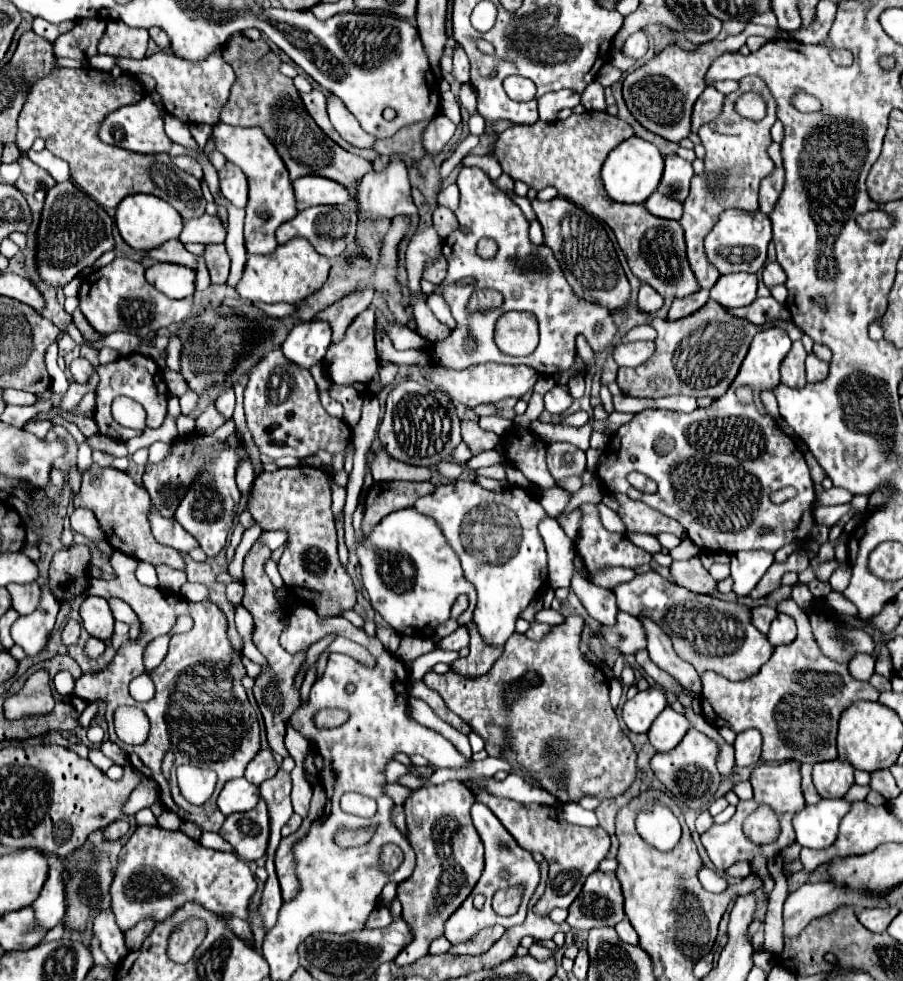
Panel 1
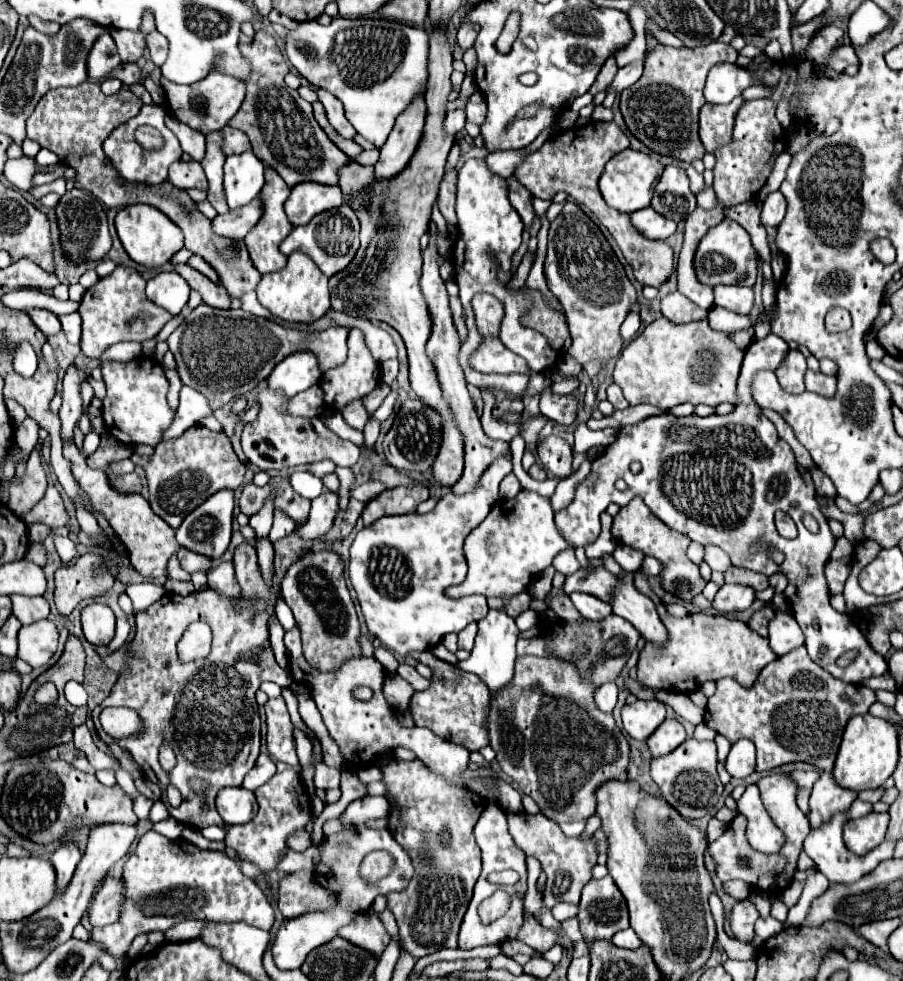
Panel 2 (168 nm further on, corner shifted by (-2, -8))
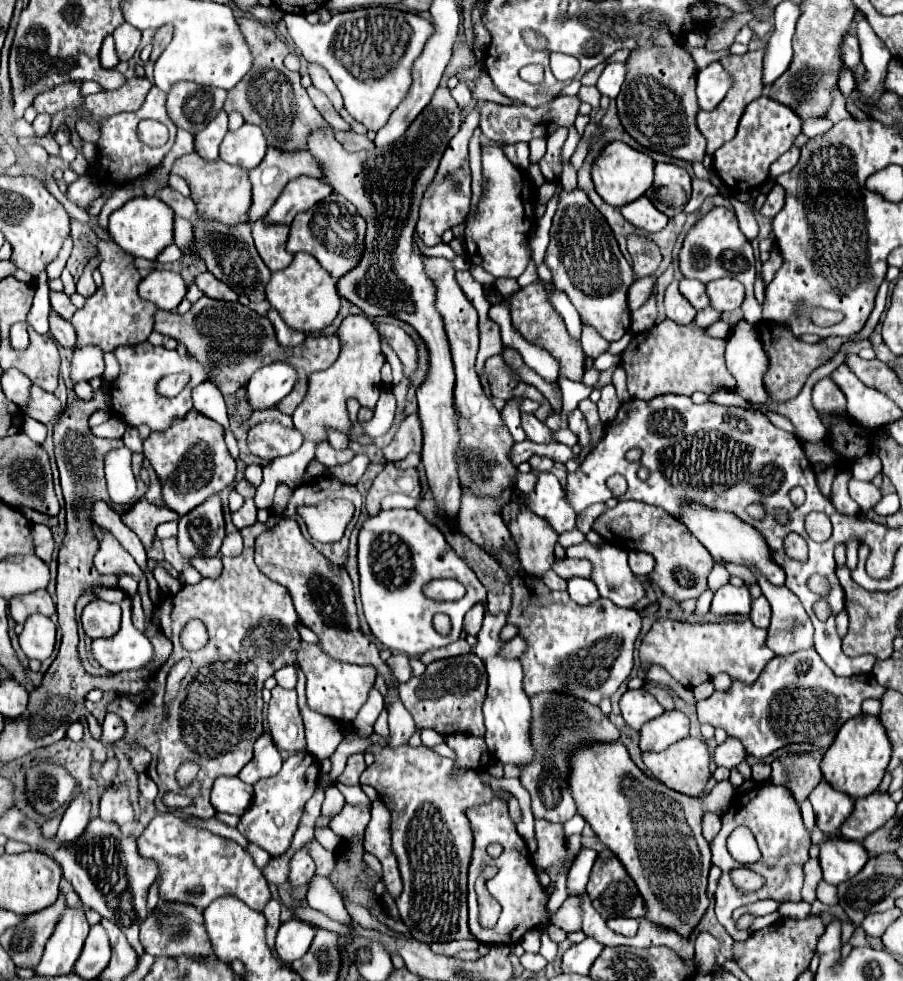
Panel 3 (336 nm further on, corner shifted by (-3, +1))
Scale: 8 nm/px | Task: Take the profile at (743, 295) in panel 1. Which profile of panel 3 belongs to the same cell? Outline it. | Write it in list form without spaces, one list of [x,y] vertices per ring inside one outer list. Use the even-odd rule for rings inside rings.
[[[720,278],[706,284],[710,306],[720,312],[732,312],[744,302],[744,286],[732,278]]]

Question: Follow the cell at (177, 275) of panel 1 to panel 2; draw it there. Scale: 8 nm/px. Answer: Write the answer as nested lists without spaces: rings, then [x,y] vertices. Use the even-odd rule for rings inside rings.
[[[161,271],[147,281],[147,299],[167,309],[171,315],[177,315],[185,307],[189,291],[191,287],[187,281],[175,271]]]

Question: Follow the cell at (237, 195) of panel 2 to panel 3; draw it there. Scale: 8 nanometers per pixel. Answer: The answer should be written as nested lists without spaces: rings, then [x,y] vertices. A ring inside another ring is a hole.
[[[244,124],[236,132],[228,132],[220,144],[220,158],[228,164],[242,166],[246,170],[256,168],[266,154],[266,138],[254,124]]]

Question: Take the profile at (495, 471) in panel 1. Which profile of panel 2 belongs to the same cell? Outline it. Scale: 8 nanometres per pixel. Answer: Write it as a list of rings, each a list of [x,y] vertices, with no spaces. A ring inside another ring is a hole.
[[[509,473],[503,481],[501,481],[501,497],[503,499],[513,499],[517,493],[521,491],[521,483],[517,481],[517,477],[513,473]]]

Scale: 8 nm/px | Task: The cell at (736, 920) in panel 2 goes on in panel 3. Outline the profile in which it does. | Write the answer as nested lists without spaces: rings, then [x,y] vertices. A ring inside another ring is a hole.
[[[764,782],[764,784],[756,784],[750,792],[738,794],[732,800],[732,806],[724,812],[724,816],[722,816],[722,830],[714,838],[710,848],[712,848],[712,864],[716,864],[722,870],[720,886],[716,890],[716,916],[718,916],[718,922],[726,928],[726,932],[732,936],[734,941],[745,941],[752,934],[750,928],[740,930],[736,927],[736,921],[732,918],[734,908],[740,908],[740,906],[764,900],[764,898],[774,898],[774,900],[780,900],[780,902],[786,902],[786,900],[798,902],[800,900],[802,866],[808,860],[810,838],[808,838],[806,828],[802,824],[802,814],[800,814],[798,802],[788,792],[788,788]],[[736,826],[748,826],[752,830],[758,846],[760,846],[760,852],[762,852],[762,858],[756,864],[748,866],[748,868],[752,868],[754,872],[758,872],[764,878],[764,886],[752,893],[740,892],[734,886],[732,878],[730,878],[730,870],[742,866],[726,850],[726,838],[730,836],[730,832]]]

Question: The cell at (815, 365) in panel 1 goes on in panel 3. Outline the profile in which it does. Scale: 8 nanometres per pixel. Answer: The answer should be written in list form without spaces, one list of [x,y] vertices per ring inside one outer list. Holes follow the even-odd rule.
[[[830,376],[818,380],[812,388],[812,404],[818,410],[820,416],[826,414],[844,414],[846,412],[846,400],[840,388],[836,388],[834,380]]]

